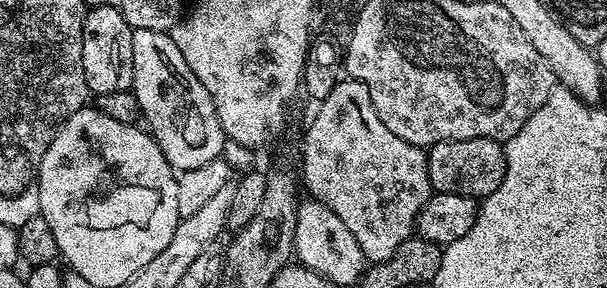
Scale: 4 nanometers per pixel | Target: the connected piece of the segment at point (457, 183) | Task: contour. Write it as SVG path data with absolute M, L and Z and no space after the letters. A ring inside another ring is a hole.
M454 139L433 144L427 151L427 168L432 192L461 193L470 199L487 198L505 177L504 144L498 139Z

